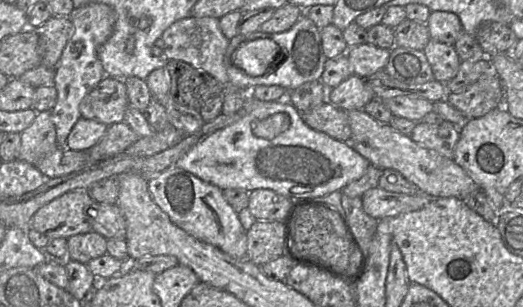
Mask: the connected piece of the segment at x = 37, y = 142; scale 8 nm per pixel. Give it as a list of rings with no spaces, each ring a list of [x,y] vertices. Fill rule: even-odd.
[[[51,111],[37,113],[32,124],[21,133],[19,157],[34,166],[57,148]]]

